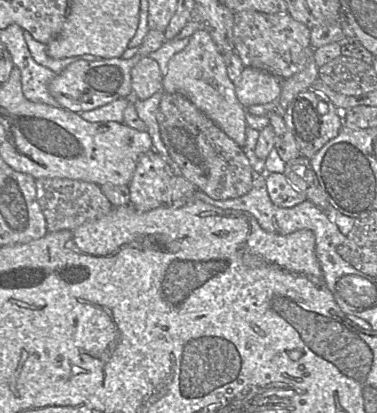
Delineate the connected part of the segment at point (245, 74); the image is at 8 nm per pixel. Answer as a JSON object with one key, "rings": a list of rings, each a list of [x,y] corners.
{"rings":[[[245,67],[234,82],[238,101],[247,109],[256,104],[276,102],[282,90],[282,80],[266,71]]]}

